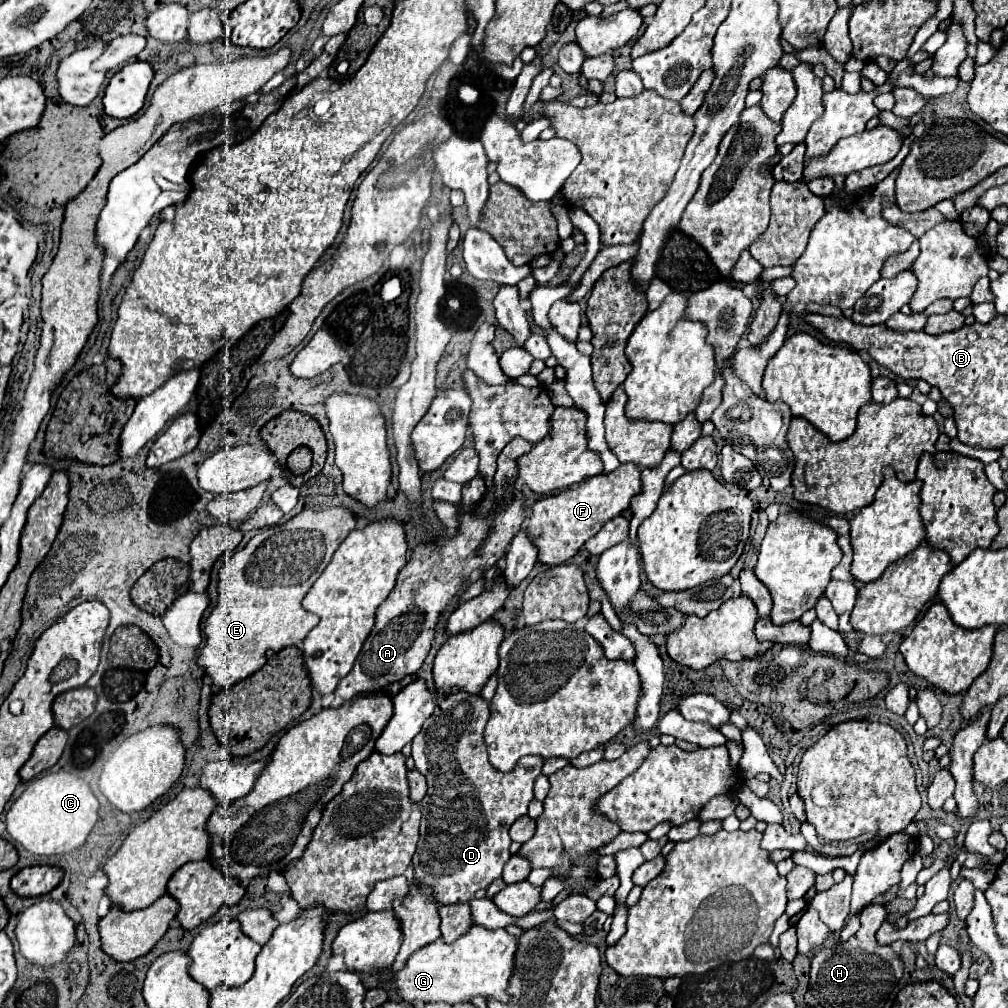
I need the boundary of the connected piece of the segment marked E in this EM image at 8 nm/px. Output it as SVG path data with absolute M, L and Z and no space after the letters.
M348 508L322 512L304 510L286 524L264 528L220 572L220 598L206 618L206 646L198 664L212 676L214 686L230 688L266 664L266 652L298 646L318 624L318 616L302 608L302 598L328 566L340 542L356 528L358 516Z

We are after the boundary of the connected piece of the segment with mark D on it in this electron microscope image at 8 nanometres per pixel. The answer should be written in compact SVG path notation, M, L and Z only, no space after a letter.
M466 690L448 694L434 710L434 714L424 722L422 732L412 740L412 758L416 768L428 780L426 798L420 804L422 826L416 854L412 858L414 884L418 888L426 886L432 890L432 900L436 904L456 904L470 902L474 892L486 888L492 880L500 878L504 864L510 860L510 836L508 830L516 818L528 812L528 804L534 798L532 788L536 776L542 772L544 758L520 758L510 774L496 770L488 762L488 748L484 744L484 726L488 720L488 700L482 694L468 694Z

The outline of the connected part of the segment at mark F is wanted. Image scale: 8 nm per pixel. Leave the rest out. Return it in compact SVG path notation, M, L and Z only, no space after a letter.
M632 462L620 464L614 472L586 478L578 486L538 500L526 520L526 530L538 548L538 562L550 566L564 564L580 550L586 540L590 540L604 526L604 522L628 510L632 498L642 492L640 472L642 470L632 466Z

